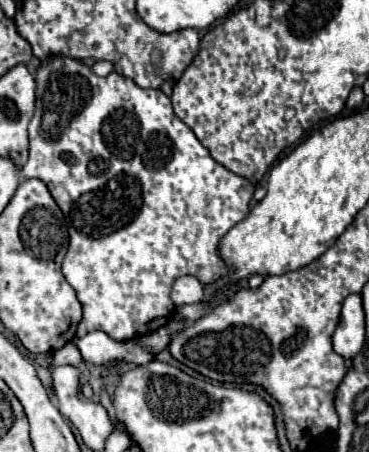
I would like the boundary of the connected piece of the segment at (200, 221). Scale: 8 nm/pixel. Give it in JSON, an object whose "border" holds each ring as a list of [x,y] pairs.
{"border":[[[51,57],[47,65],[41,65],[35,81],[37,81],[37,101],[35,101],[35,115],[29,123],[29,159],[21,167],[21,173],[25,177],[43,181],[49,193],[53,195],[55,203],[65,215],[65,221],[69,227],[69,249],[63,259],[63,275],[69,281],[69,285],[75,289],[83,305],[83,319],[77,329],[77,339],[85,337],[89,331],[95,331],[95,329],[105,331],[117,341],[149,335],[157,331],[159,327],[165,327],[175,309],[175,305],[169,299],[169,293],[177,277],[191,275],[191,277],[197,277],[201,285],[209,285],[229,273],[229,265],[221,257],[219,245],[221,245],[221,239],[227,235],[227,231],[249,215],[249,203],[253,199],[255,187],[247,179],[219,165],[209,155],[209,151],[199,143],[195,133],[175,115],[171,99],[161,89],[141,89],[131,79],[117,73],[111,73],[107,77],[97,77],[89,71],[87,65],[71,57]]]}

